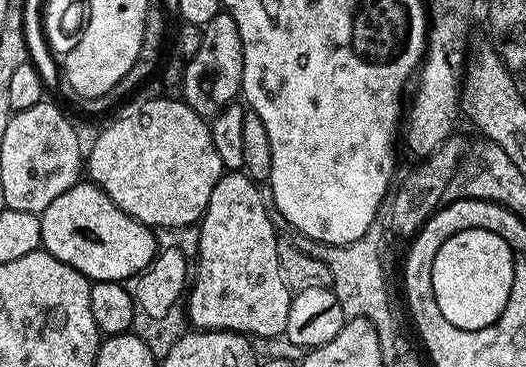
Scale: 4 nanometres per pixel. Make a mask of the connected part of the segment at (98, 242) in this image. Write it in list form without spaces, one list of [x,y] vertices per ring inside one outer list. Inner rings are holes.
[[[81,180],[62,192],[62,196],[58,196],[58,200],[54,200],[54,204],[50,204],[50,208],[46,208],[40,215],[40,227],[43,249],[58,260],[70,264],[70,268],[85,274],[92,282],[124,282],[135,279],[151,265],[158,253],[156,238],[152,235],[155,233],[138,220],[126,216],[126,212],[122,212],[122,208],[118,208],[114,200],[106,196],[106,192],[102,192],[88,180]]]

